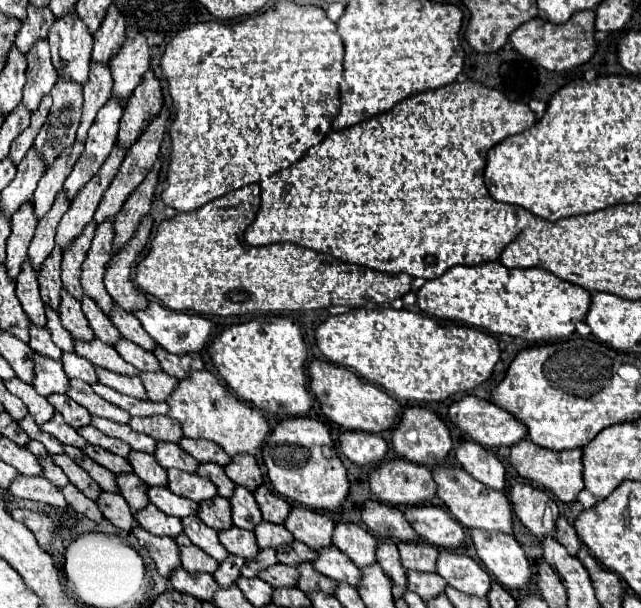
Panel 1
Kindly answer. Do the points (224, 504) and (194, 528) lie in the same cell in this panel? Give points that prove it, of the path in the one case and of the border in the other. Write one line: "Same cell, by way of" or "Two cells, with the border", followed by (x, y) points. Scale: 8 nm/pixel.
Two cells, with the border (198, 516), (206, 525), (208, 525), (208, 527), (212, 527), (212, 529), (215, 529), (218, 532)

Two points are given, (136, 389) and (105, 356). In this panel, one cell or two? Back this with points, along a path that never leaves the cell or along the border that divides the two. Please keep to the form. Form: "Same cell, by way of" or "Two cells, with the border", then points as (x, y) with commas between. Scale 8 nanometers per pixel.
Two cells, with the border (95, 367), (101, 367), (102, 369), (113, 371), (114, 373), (119, 373), (120, 375), (127, 375), (128, 377), (140, 376)

